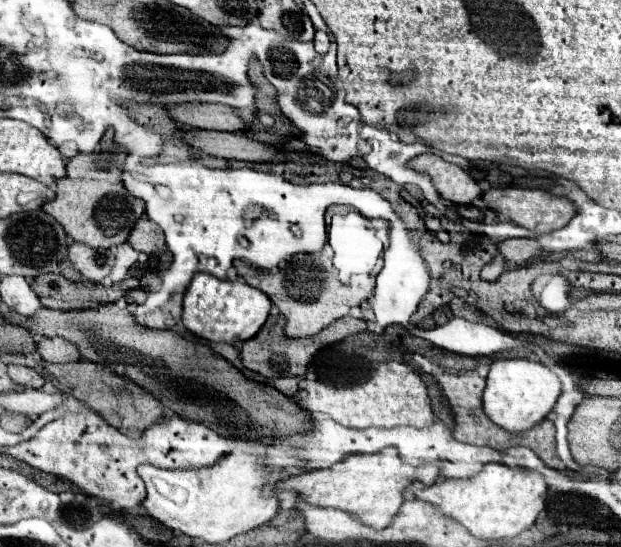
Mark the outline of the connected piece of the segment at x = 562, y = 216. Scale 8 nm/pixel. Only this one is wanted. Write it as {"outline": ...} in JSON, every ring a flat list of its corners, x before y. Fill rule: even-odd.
{"outline":[[495,188,483,194,483,200,493,208,497,214,503,214,511,218,515,224,529,228,533,232,551,232,559,230,569,224,569,220,577,214,575,204,569,198,553,196,547,190,537,190,537,188]]}

